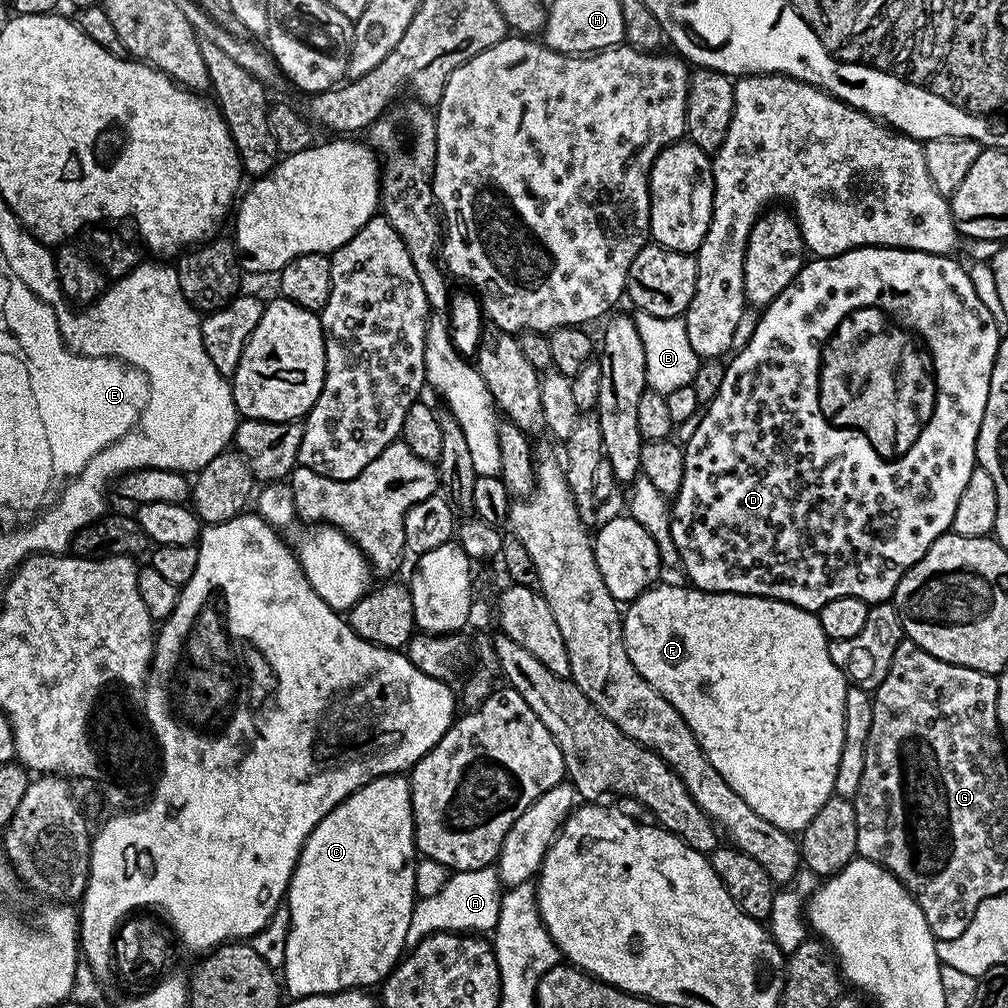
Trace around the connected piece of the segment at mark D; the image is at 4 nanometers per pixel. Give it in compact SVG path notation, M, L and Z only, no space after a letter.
M855 248L837 256L812 258L805 263L804 269L796 276L796 280L790 286L786 286L786 290L782 290L782 294L778 294L778 298L774 298L774 302L759 313L750 342L727 361L722 378L722 390L718 390L714 402L710 402L703 409L704 417L702 412L699 419L695 421L696 429L693 430L688 444L683 445L684 482L681 491L677 492L671 501L670 507L674 544L680 555L682 572L692 579L689 580L691 587L701 588L703 592L733 592L743 596L765 596L814 613L819 613L820 608L826 606L826 602L834 602L834 598L847 596L867 600L869 605L888 602L895 597L900 579L924 557L926 550L930 550L930 546L936 539L951 529L954 522L954 509L958 507L958 498L962 498L962 490L966 490L966 482L970 482L970 474L978 467L976 458L978 430L982 426L986 398L990 394L990 374L994 370L996 351L1002 339L1002 333L998 330L990 310L982 306L982 298L978 298L974 290L974 282L970 282L968 268L964 266L960 268L959 262L952 259L956 258L951 255L935 256L929 252L912 252L909 248Z

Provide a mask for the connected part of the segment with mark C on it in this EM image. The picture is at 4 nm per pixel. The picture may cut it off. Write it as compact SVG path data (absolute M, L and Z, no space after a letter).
M404 774L395 776L379 776L369 784L363 784L356 792L351 792L306 838L300 856L296 859L296 869L292 881L288 884L286 907L290 914L290 930L286 938L286 958L282 969L282 984L289 997L313 996L314 994L334 994L345 992L351 988L361 990L371 989L371 984L379 985L391 975L401 959L406 948L406 934L410 930L412 921L412 908L416 905L418 891L416 892L416 839L414 838L414 818L412 817L412 799L410 798L409 777Z

